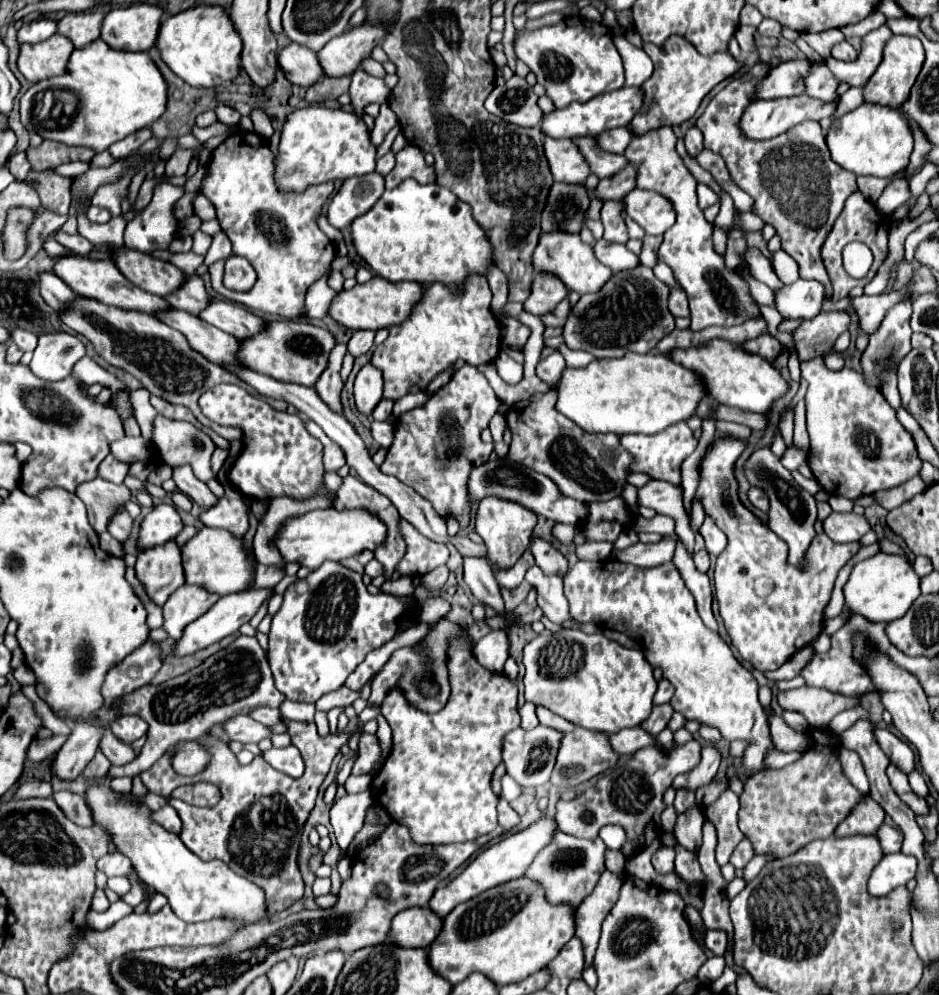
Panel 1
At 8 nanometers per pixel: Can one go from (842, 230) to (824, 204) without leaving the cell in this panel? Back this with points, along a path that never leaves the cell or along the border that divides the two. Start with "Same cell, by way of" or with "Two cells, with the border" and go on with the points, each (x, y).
Two cells, with the border (831, 300), (833, 287), (821, 261), (820, 250), (826, 236), (832, 230), (833, 223), (844, 209), (848, 196), (853, 194), (853, 191), (858, 191)

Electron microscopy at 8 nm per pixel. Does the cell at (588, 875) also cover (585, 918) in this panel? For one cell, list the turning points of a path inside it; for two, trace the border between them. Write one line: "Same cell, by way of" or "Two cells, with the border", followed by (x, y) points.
Two cells, with the border (577, 907), (594, 890), (600, 876), (607, 870)

